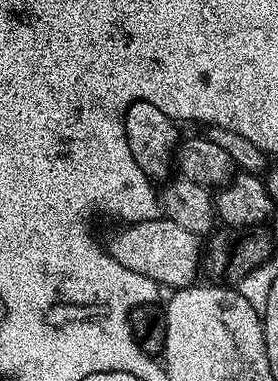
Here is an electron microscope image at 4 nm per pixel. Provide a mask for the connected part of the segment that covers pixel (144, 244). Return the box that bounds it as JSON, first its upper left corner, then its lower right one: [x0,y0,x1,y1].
[107,216,203,291]

